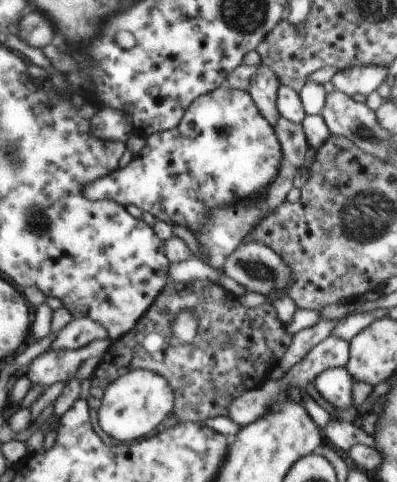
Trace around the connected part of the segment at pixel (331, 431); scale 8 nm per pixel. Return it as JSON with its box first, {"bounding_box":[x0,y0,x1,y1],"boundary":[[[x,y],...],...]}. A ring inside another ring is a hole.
{"bounding_box":[325,418,377,451],"boundary":[[[338,418],[331,419],[325,429],[325,439],[333,445],[335,451],[350,451],[355,445],[362,444],[377,449],[375,439],[359,429],[353,422],[345,422]]]}

